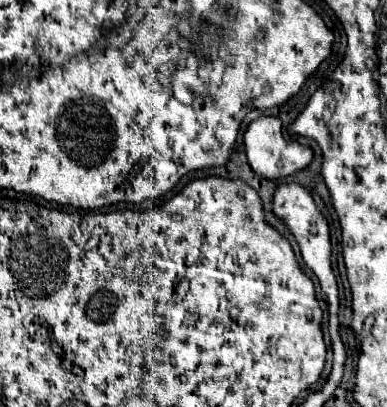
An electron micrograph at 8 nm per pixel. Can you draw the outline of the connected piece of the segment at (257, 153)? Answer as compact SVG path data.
M259 117L249 123L245 131L245 151L251 169L265 179L281 179L289 177L297 171L303 171L313 161L313 151L297 141L287 141L283 135L283 123L279 117Z

